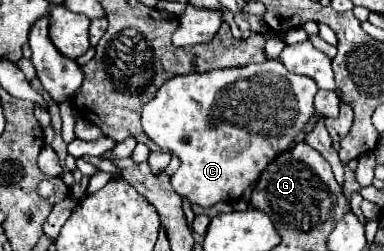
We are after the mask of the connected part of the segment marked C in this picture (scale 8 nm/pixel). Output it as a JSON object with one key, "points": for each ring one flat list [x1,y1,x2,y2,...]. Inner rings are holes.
{"points":[[269,59,257,65,243,65,233,69,213,69,207,73,179,75,165,81,157,95,145,103,141,121,145,133,161,147,169,149,181,159,181,167,171,177,173,189,191,203,211,207,219,201,239,201,245,191,257,183,261,171,283,151,295,145,311,121,315,107,313,97,317,93,315,81,305,75,289,73,281,61]]}

